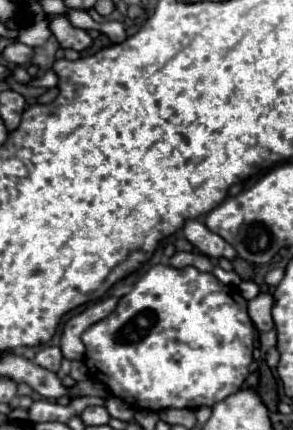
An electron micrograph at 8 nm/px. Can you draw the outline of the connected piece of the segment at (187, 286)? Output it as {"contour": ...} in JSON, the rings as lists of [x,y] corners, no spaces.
{"contour":[[[156,264],[152,266],[146,274],[140,276],[140,280],[132,286],[132,290],[128,294],[124,294],[114,312],[110,316],[106,316],[104,320],[96,322],[94,326],[90,326],[84,334],[82,334],[82,342],[86,346],[86,366],[88,372],[94,380],[102,382],[114,396],[118,396],[120,400],[124,400],[130,408],[134,410],[152,410],[152,412],[160,412],[164,408],[200,408],[200,406],[214,406],[216,402],[222,402],[224,398],[228,398],[230,394],[238,392],[242,382],[248,376],[248,366],[252,362],[252,350],[254,350],[254,324],[250,322],[250,316],[246,312],[246,300],[240,296],[240,292],[234,286],[226,286],[222,282],[218,282],[214,278],[214,274],[210,272],[200,272],[194,266],[186,266],[184,270],[178,270],[174,266],[166,266],[166,264]]]}

